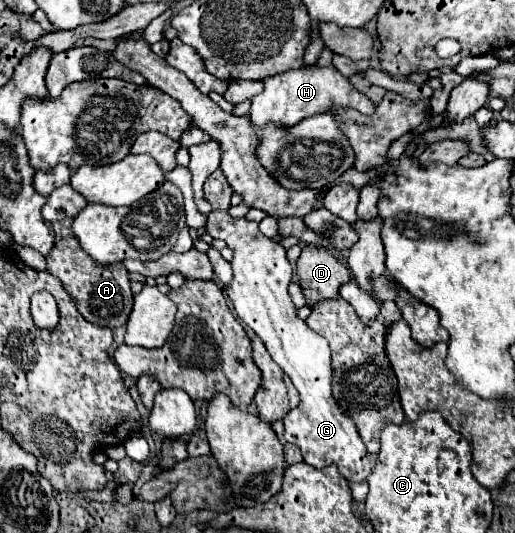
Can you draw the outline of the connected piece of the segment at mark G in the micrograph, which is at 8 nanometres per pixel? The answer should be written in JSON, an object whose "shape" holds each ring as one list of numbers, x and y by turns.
{"shape":[[212,210,208,214,206,232,212,238,222,238,228,248,234,250,234,258,230,262,234,278,226,292,238,318,260,336,272,360,282,366,300,392,300,404,286,414,284,438,300,448,306,464,318,470,334,464,346,480,364,482,372,470,366,458,368,452,352,418,340,410,332,396,330,346,296,316,296,308,288,296,292,266,286,258,286,248,280,242,266,238,258,230,258,222,248,222,244,218,232,220,230,214,222,210]]}

